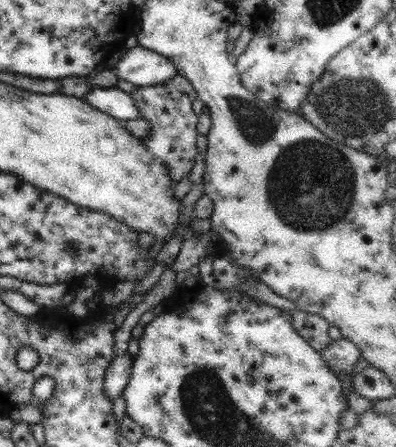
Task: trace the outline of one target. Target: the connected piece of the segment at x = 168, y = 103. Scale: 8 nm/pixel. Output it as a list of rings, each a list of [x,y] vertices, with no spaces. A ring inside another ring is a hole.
[[[176,74],[164,83],[146,87],[134,86],[129,96],[139,118],[149,125],[149,132],[143,138],[139,138],[140,143],[167,167],[171,183],[178,183],[182,177],[189,174],[194,156],[197,154],[195,148],[197,115],[190,108],[192,100],[197,98],[194,88],[185,77]]]

